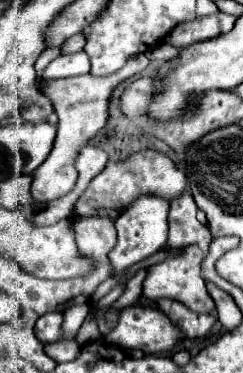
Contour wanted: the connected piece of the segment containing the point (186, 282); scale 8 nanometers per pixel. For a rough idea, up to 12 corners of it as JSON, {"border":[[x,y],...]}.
{"border":[[196,245],[148,269],[142,295],[212,313]]}

